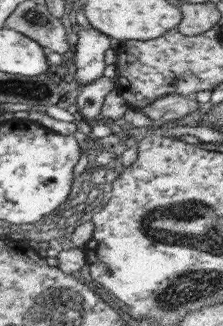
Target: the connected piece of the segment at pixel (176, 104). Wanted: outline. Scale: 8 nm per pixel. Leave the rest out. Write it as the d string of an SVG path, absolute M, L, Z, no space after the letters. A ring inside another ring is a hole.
M169 93L150 102L141 110L151 120L160 125L165 125L170 120L177 120L187 116L187 114L197 110L197 108L199 108L199 102L194 97L184 97L177 93Z

